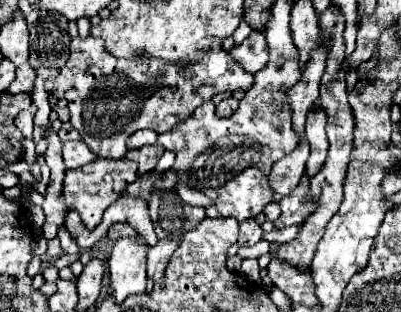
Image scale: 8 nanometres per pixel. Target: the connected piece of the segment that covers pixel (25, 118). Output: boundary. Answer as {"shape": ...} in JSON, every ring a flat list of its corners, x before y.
{"shape":[[30,106,26,110,22,110,18,116,16,116,16,126,18,130,24,134,24,138,32,138,32,118,34,118,34,112,36,112,36,106]]}

